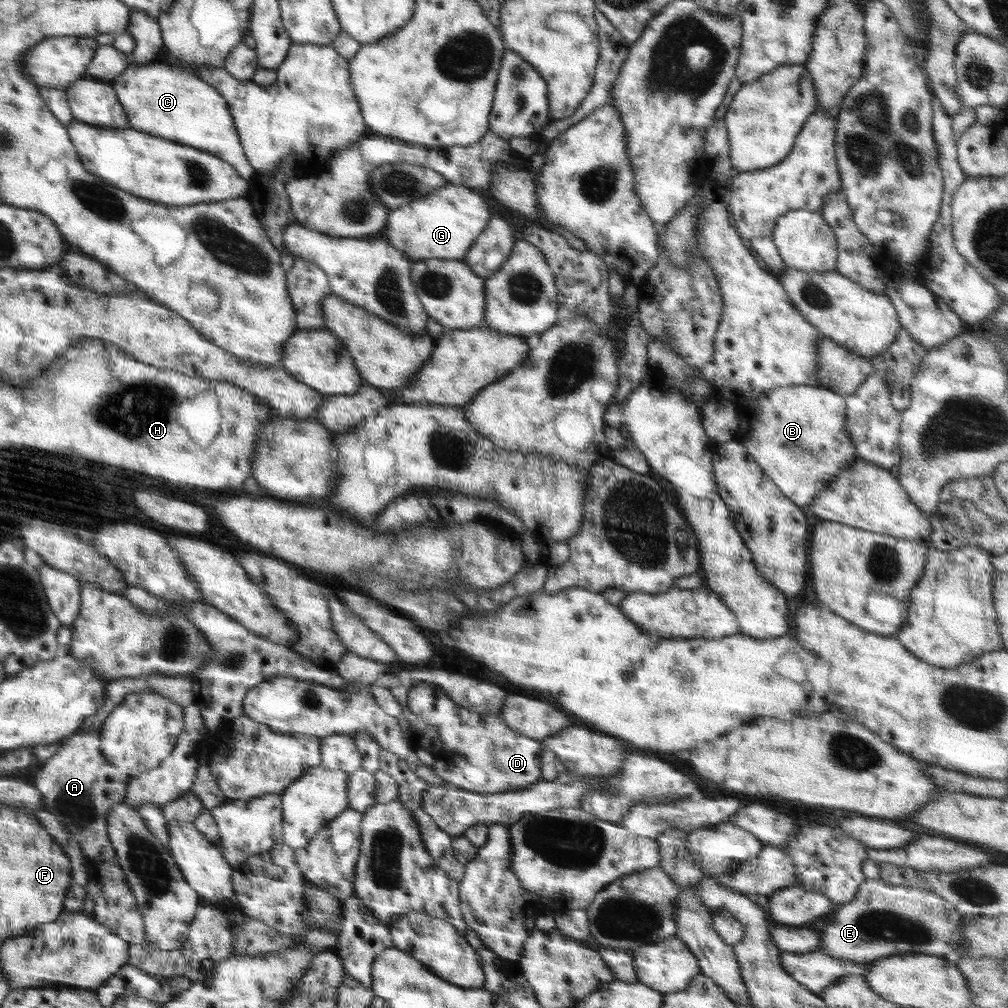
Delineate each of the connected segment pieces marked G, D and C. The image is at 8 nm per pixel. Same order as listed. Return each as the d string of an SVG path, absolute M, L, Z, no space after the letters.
M450 182L424 196L426 198L416 198L400 208L390 210L383 229L390 246L409 255L414 261L425 259L462 261L490 220L488 204L478 192L474 192L474 189Z
M426 684L410 688L407 701L415 716L436 727L444 741L439 763L431 769L449 785L474 793L504 794L525 790L542 780L540 741L514 731L498 715L470 712Z
M157 60L148 64L130 62L124 72L109 82L119 96L132 128L212 153L230 163L247 181L256 174L244 154L228 101L190 69Z

